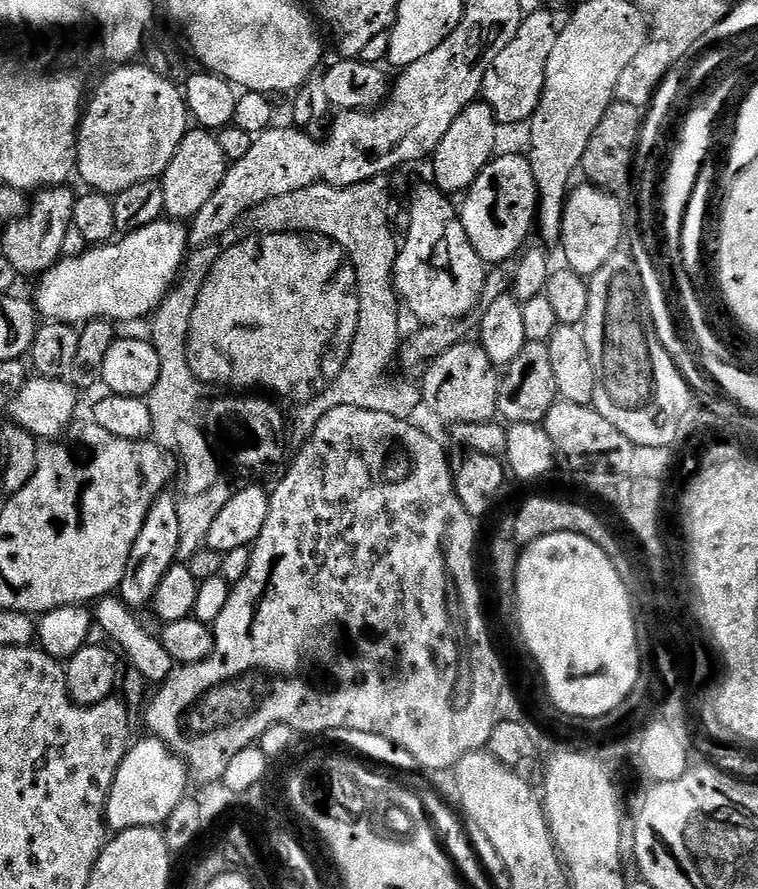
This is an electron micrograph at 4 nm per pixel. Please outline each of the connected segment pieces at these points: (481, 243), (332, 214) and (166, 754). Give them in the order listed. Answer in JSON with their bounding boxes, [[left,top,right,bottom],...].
[[458,155,538,266],[254,178,422,450],[106,738,190,833]]

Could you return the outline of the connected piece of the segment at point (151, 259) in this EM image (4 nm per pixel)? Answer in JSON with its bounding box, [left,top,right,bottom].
[35,218,190,326]

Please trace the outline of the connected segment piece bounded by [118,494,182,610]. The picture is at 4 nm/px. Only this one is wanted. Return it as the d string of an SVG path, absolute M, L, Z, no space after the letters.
M168 495L157 496L156 503L148 511L146 522L132 547L126 574L118 589L118 595L127 608L147 609L158 590L158 585L162 583L162 578L166 578L166 570L170 570L172 565L177 563L179 539L182 537L182 517L180 517L179 510L176 509L175 498Z

